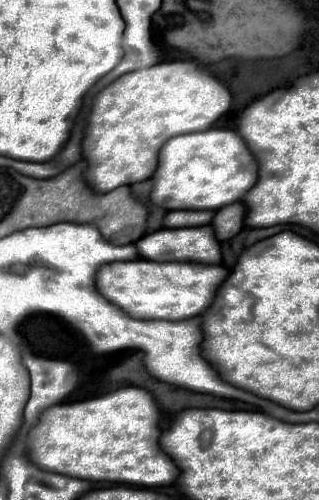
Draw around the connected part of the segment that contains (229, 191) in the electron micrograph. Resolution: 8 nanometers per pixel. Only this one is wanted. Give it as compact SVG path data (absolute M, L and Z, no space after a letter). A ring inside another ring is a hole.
M228 128L170 138L158 154L150 200L164 210L218 210L238 202L256 180L256 162L244 140ZM228 200L228 202L226 202Z

